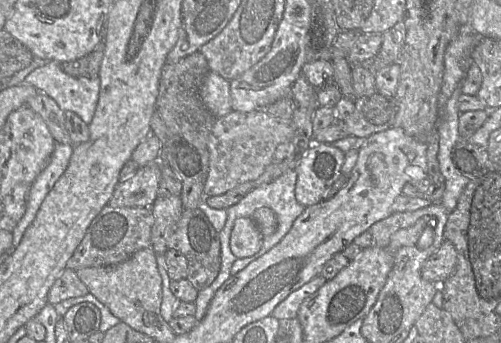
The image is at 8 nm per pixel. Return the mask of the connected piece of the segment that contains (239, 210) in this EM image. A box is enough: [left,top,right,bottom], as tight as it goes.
[194,170,306,322]

